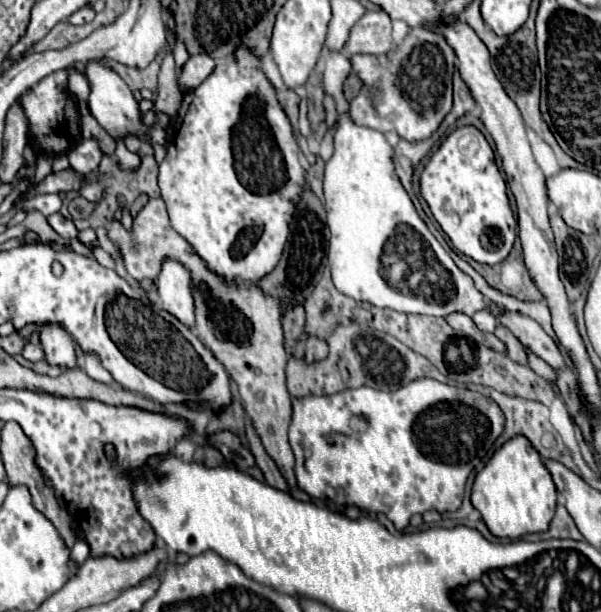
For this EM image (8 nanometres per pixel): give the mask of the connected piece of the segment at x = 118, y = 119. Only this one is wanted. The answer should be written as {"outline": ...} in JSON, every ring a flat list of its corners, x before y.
{"outline":[[91,59,85,63,85,77,89,81,89,97,87,97,87,105,91,115,99,121,101,127,107,129,109,135,113,135,115,139,123,139,125,135,133,133,139,139,145,139,145,135,151,135,151,141,155,143,165,143,165,131,163,129,149,129,147,125,143,125,141,121,141,113,139,113,139,105,131,93,131,89,125,85,125,81,105,63]]}

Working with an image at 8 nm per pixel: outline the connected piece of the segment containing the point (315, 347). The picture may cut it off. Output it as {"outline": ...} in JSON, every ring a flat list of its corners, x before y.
{"outline":[[309,337,307,339,307,353,305,353,305,359,307,361,319,361,327,355,327,343,323,339,315,339,315,337]]}

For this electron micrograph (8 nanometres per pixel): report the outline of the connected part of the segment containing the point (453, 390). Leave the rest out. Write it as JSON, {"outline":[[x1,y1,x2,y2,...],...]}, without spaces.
{"outline":[[427,377,415,379,409,385,399,387,395,391,375,391,373,387,357,387,357,389,345,389,331,397,303,397,303,399,293,397,291,403,293,403,293,415,291,415,291,425,289,425,289,443,295,453,297,487,315,499,331,499,339,505,351,505,351,507,359,507,371,513,385,513,399,533,409,525,409,519,417,513,425,513,431,509,439,513,457,511,463,501,463,491,465,491,469,473,475,469,475,465,489,461,489,447,503,433,503,411,499,411,499,405,493,399,487,399,485,395,477,391,457,389,457,387,439,383,435,379,427,379]]}

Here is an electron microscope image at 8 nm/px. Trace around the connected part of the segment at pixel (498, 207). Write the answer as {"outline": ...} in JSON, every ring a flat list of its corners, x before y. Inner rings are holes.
{"outline":[[473,125,457,127,451,135,447,135,439,145,439,149,429,157,427,165,423,167,419,183,421,183,421,195,427,201,435,221,441,225,441,229,447,233,453,247,461,255,487,265,497,265,509,255,509,251,513,249,513,241,517,238,517,219,513,217,507,197,507,185,495,163,495,155,485,135,477,127]]}

